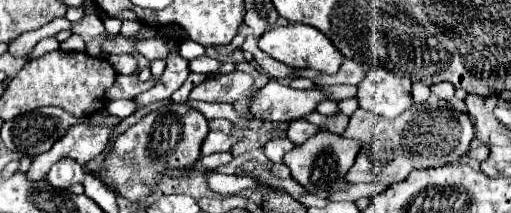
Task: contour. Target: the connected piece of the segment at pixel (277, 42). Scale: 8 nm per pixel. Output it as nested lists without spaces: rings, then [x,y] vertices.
[[[288,24],[288,26],[274,26],[270,30],[266,30],[260,38],[258,38],[258,46],[260,50],[264,50],[266,54],[270,54],[272,58],[284,62],[286,66],[292,68],[314,68],[326,74],[334,74],[338,72],[340,64],[342,64],[342,54],[338,48],[334,48],[334,44],[316,28],[306,26],[306,24]]]

